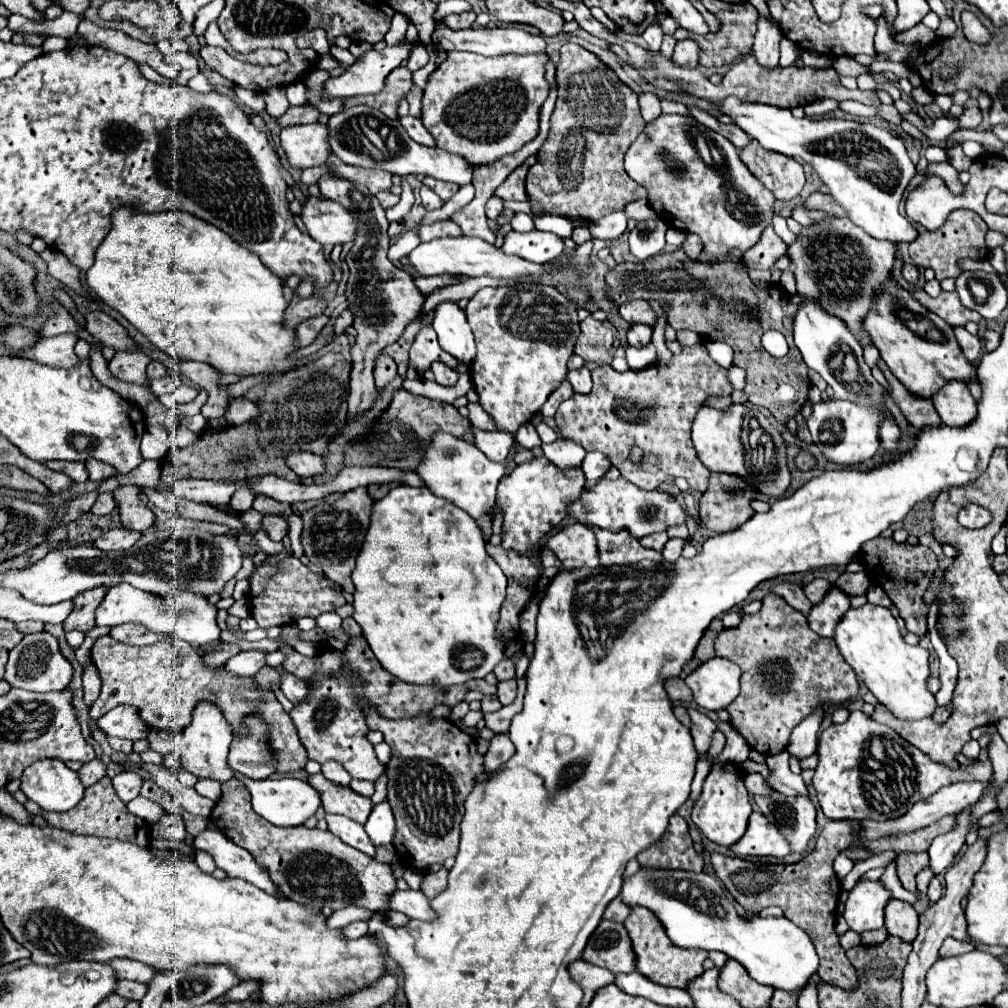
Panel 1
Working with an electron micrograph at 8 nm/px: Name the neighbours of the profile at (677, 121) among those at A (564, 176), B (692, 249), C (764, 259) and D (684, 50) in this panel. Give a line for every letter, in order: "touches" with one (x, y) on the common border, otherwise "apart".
A: touches (626, 170)
B: touches (698, 236)
C: touches (759, 240)
D: apart

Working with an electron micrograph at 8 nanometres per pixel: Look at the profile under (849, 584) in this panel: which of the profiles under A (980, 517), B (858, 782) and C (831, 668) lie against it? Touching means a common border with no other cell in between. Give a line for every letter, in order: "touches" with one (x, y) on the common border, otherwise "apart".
A: apart
B: apart
C: apart

